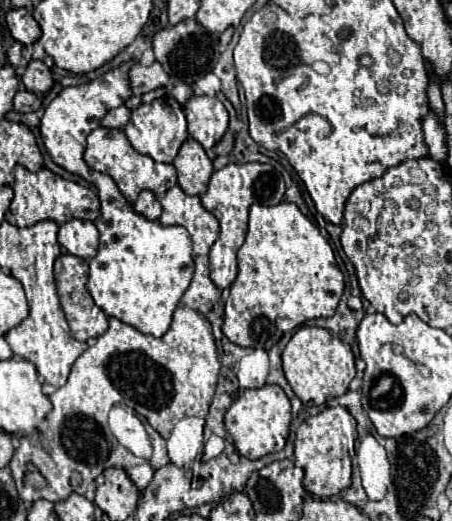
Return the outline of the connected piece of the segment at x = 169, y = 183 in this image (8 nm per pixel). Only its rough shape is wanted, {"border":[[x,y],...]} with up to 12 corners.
{"border":[[124,130],[88,134],[84,162],[114,178],[132,204],[140,190],[177,184],[172,164],[138,154]]}

